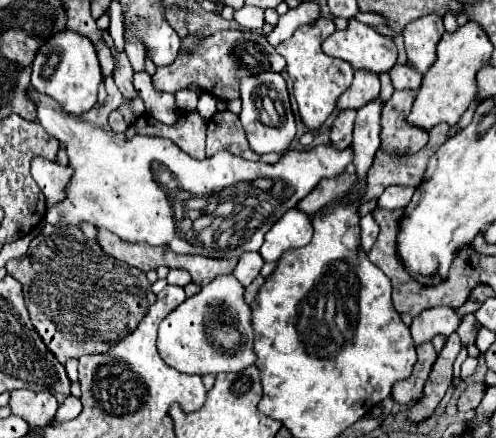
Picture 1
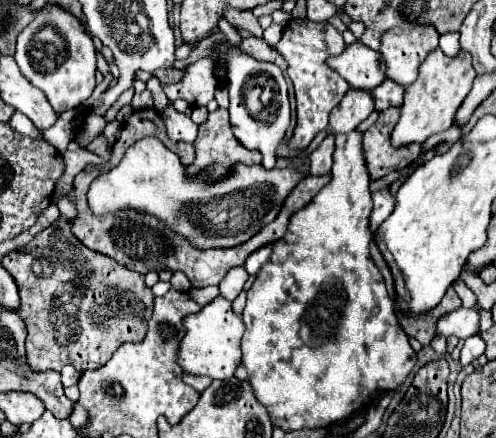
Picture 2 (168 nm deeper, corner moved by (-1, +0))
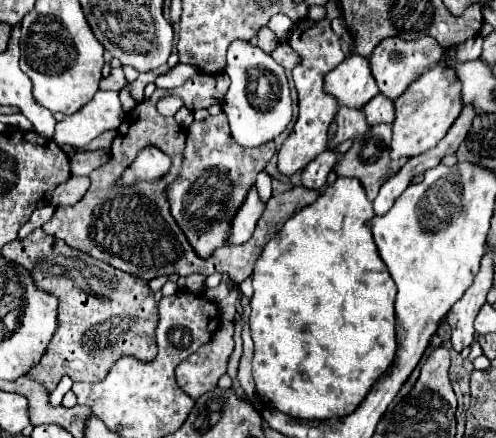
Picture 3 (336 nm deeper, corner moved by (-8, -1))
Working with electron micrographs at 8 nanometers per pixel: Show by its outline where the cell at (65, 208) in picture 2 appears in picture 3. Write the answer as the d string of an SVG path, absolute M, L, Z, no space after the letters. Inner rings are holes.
M70 176L66 182L56 186L52 194L52 204L54 206L72 206L76 204L88 190L90 180L84 176Z

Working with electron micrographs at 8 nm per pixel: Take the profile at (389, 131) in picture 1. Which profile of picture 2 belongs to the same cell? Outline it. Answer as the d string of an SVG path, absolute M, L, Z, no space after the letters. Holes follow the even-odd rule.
M389 107L379 113L379 119L375 121L375 125L369 127L363 135L363 149L365 149L365 159L367 159L371 181L407 167L409 163L417 159L421 151L421 145L417 143L401 145L401 147L391 145L389 133L397 125L399 117L401 117L401 109Z

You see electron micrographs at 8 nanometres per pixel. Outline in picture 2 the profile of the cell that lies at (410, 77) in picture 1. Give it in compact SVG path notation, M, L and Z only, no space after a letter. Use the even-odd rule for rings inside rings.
M387 79L377 89L373 89L375 109L383 111L383 109L387 109L391 105L401 105L403 95L405 95L405 87L395 83L395 81L391 81L391 79Z

